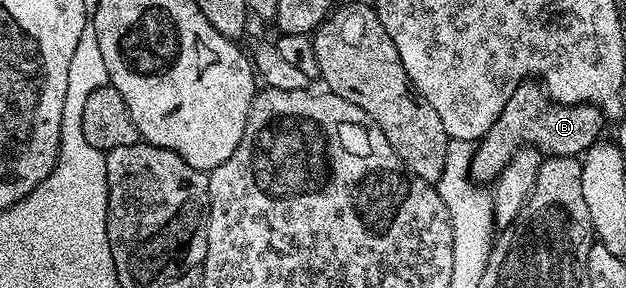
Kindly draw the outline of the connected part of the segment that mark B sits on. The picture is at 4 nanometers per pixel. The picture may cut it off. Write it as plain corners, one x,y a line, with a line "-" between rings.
527,81
519,85
516,93
508,97
508,105
496,117
488,133
477,140
474,155
470,158
470,173
475,180
493,180
504,169
504,165
522,147
537,147
543,156
581,156
603,138
604,116
591,103
564,105
556,103
546,94
541,82

